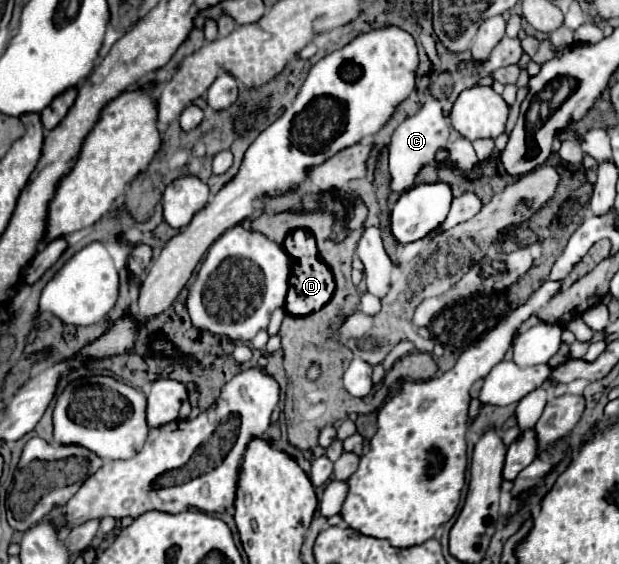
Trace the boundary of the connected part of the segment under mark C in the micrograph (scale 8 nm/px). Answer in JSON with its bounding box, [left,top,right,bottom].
[390,98,448,192]

